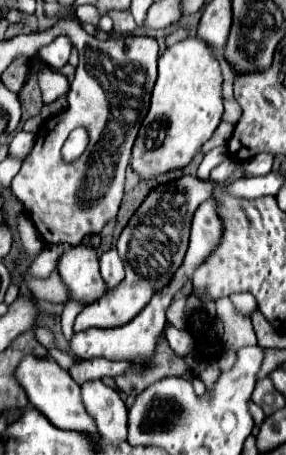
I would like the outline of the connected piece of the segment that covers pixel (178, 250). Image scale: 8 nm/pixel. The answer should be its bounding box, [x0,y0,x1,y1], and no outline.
[73,175,213,333]

